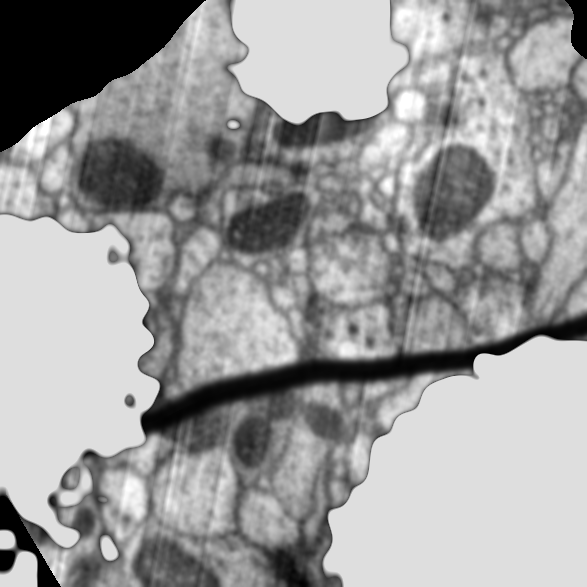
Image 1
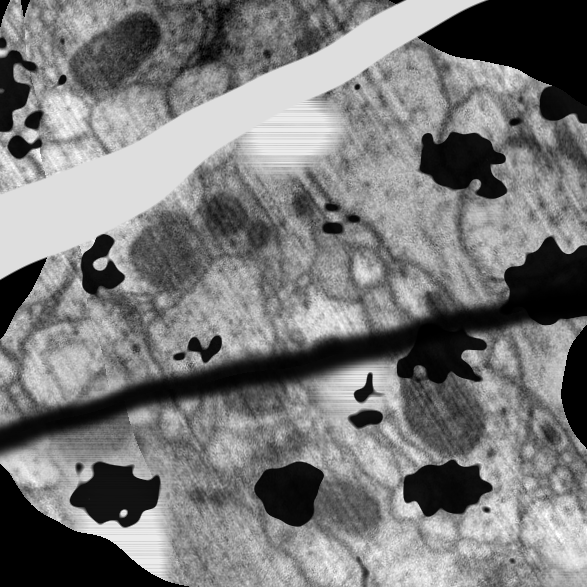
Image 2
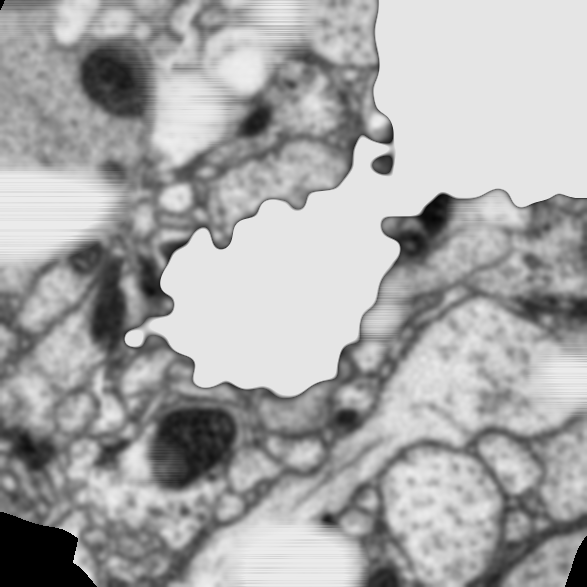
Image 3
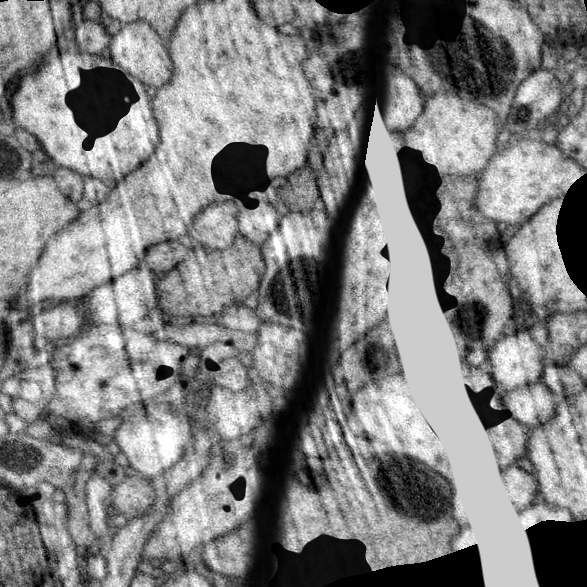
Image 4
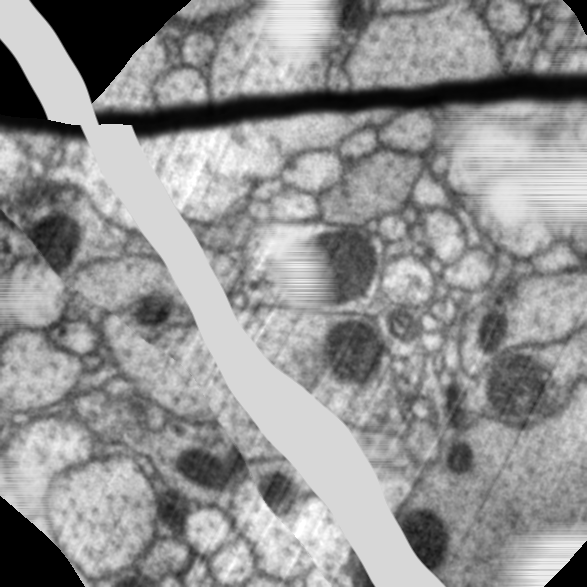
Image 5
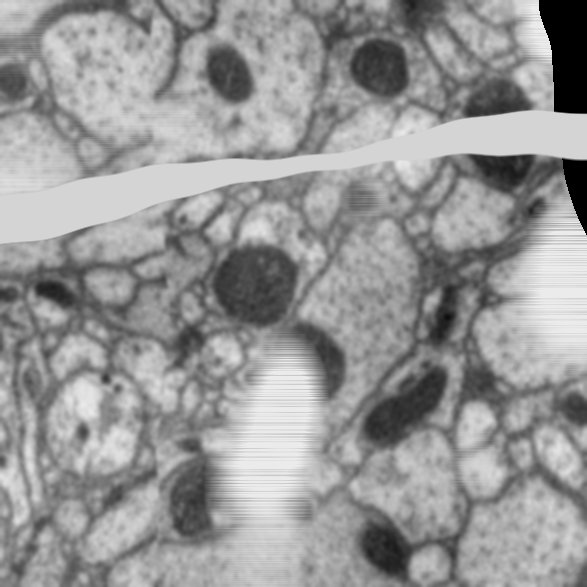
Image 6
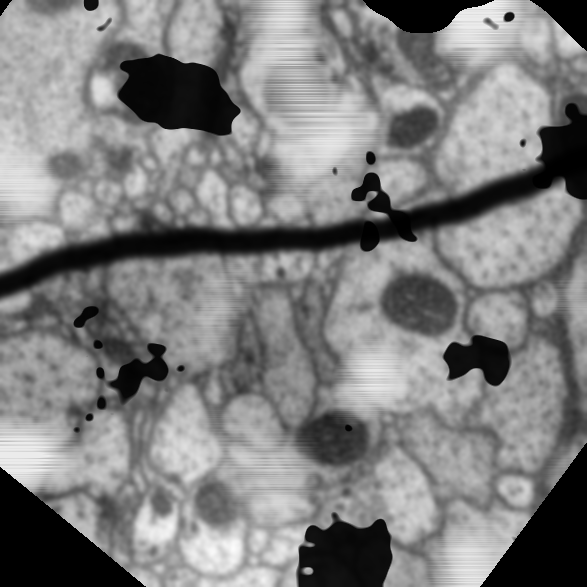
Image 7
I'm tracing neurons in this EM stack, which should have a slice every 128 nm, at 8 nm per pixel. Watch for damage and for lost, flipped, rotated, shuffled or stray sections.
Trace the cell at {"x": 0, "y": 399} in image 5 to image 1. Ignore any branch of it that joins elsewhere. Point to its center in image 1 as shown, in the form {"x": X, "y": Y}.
{"x": 194, "y": 494}

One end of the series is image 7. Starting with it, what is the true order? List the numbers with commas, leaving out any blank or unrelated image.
7, 6, 5, 4, 3, 2, 1

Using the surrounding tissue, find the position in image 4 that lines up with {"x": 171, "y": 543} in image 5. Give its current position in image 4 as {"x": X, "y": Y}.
{"x": 557, "y": 338}

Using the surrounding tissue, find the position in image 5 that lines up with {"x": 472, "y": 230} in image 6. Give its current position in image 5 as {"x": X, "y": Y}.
{"x": 46, "y": 388}

